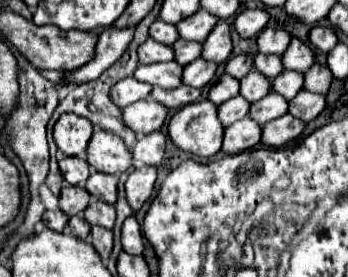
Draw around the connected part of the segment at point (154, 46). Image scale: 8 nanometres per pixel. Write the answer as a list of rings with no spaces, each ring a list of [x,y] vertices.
[[[147,39],[139,47],[139,61],[141,63],[159,63],[159,61],[173,61],[173,49],[167,45],[161,45],[153,39]]]

